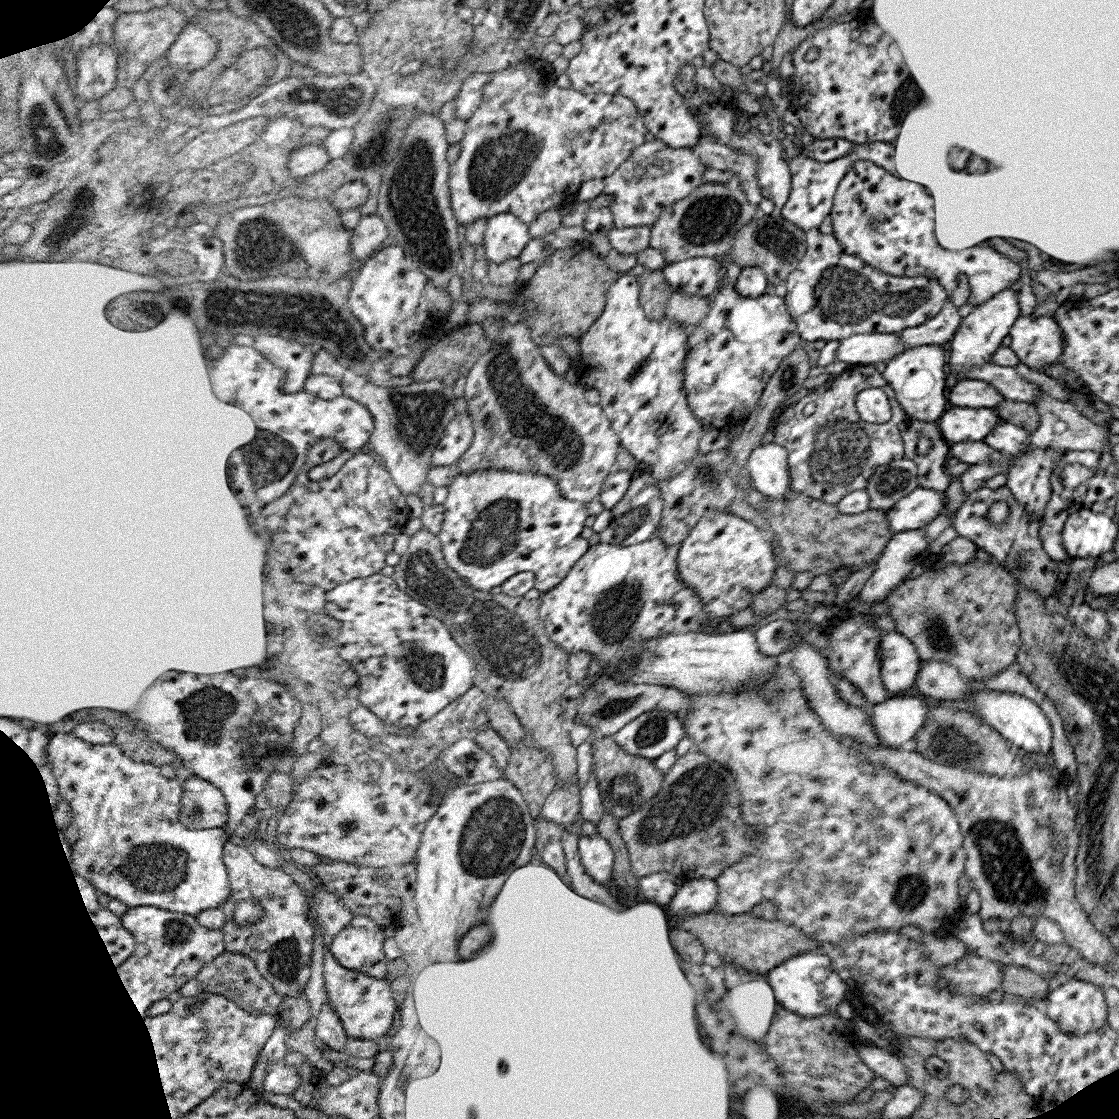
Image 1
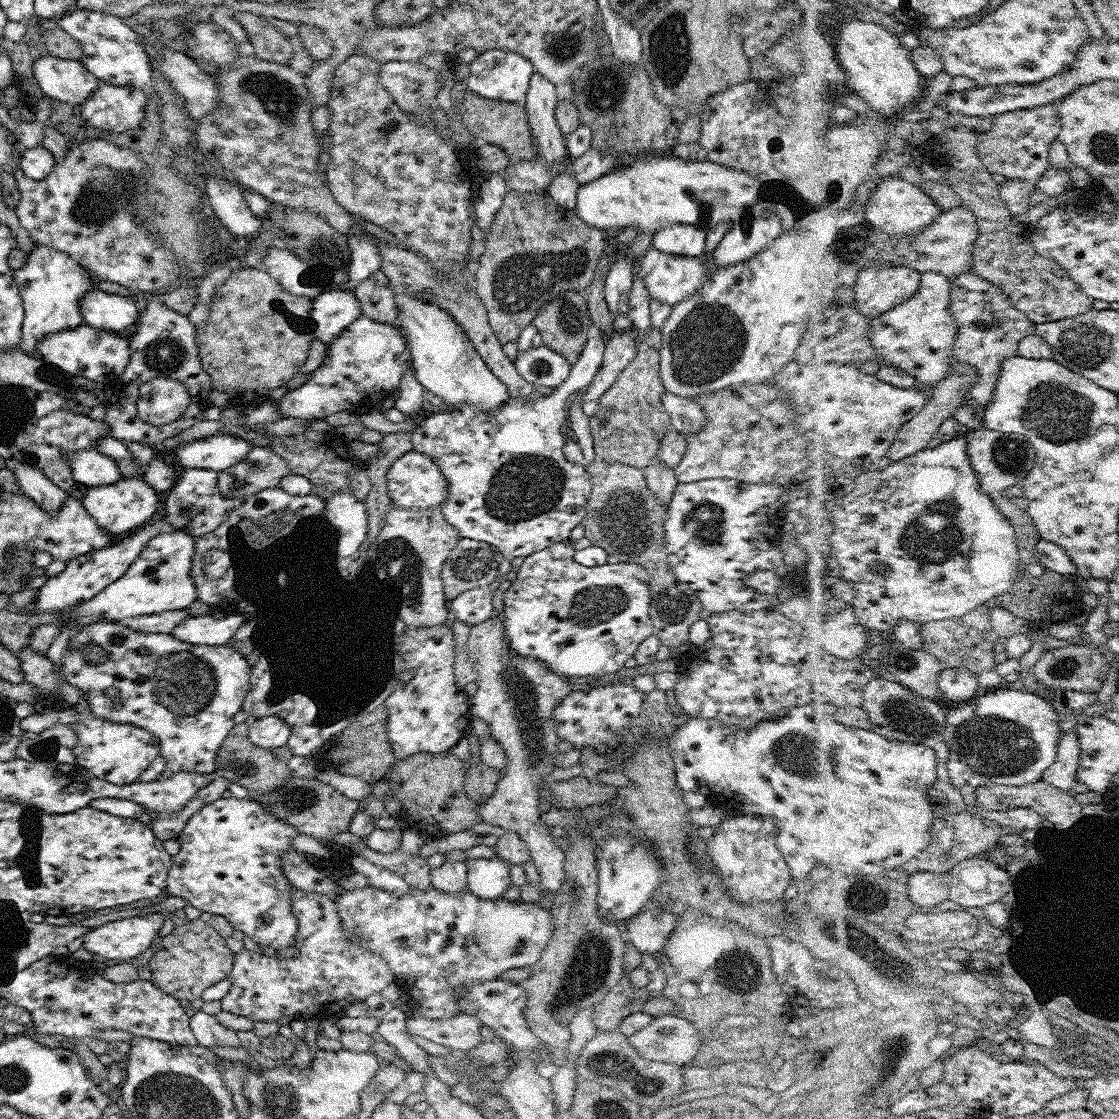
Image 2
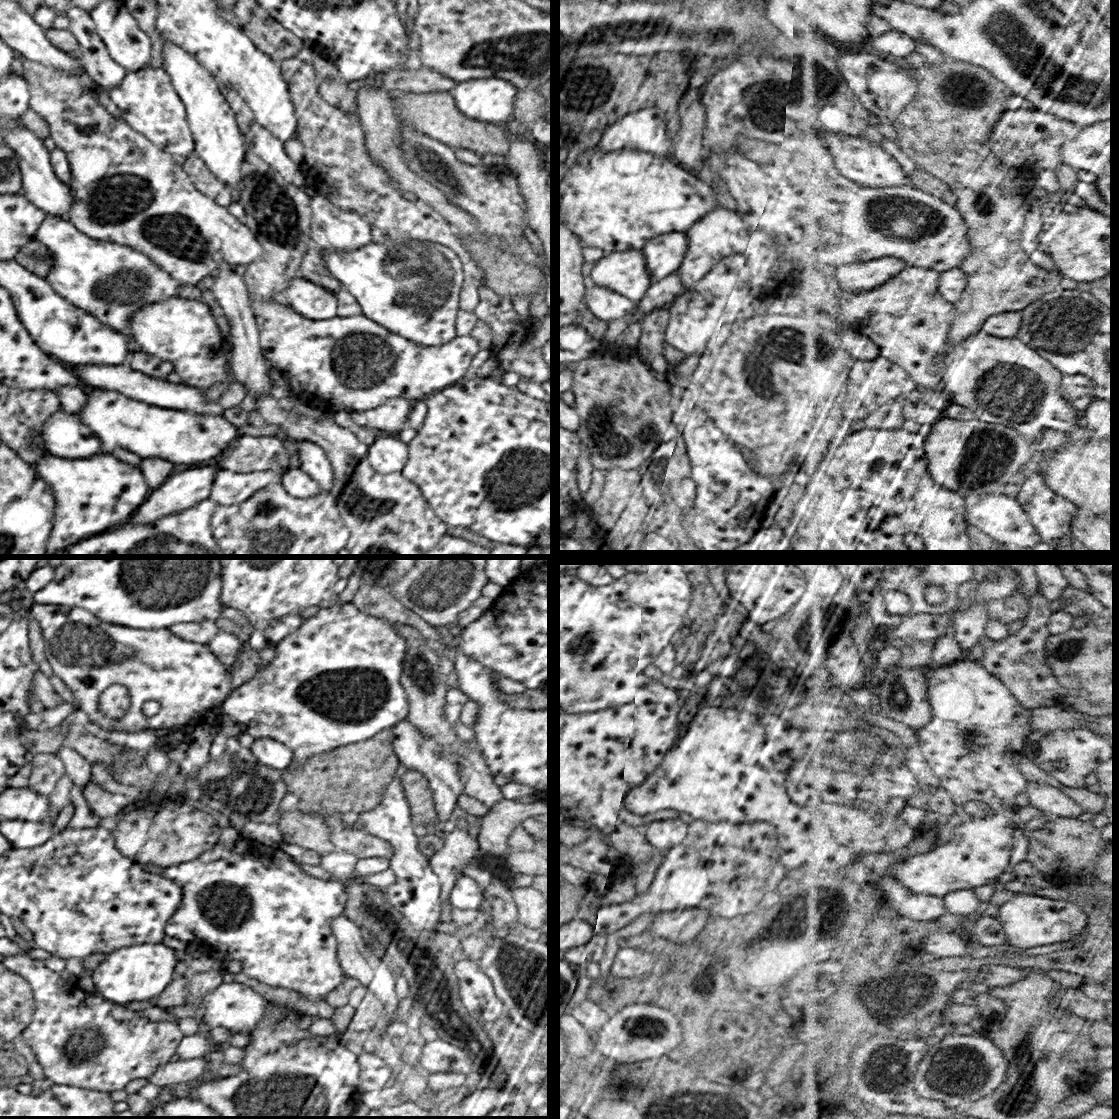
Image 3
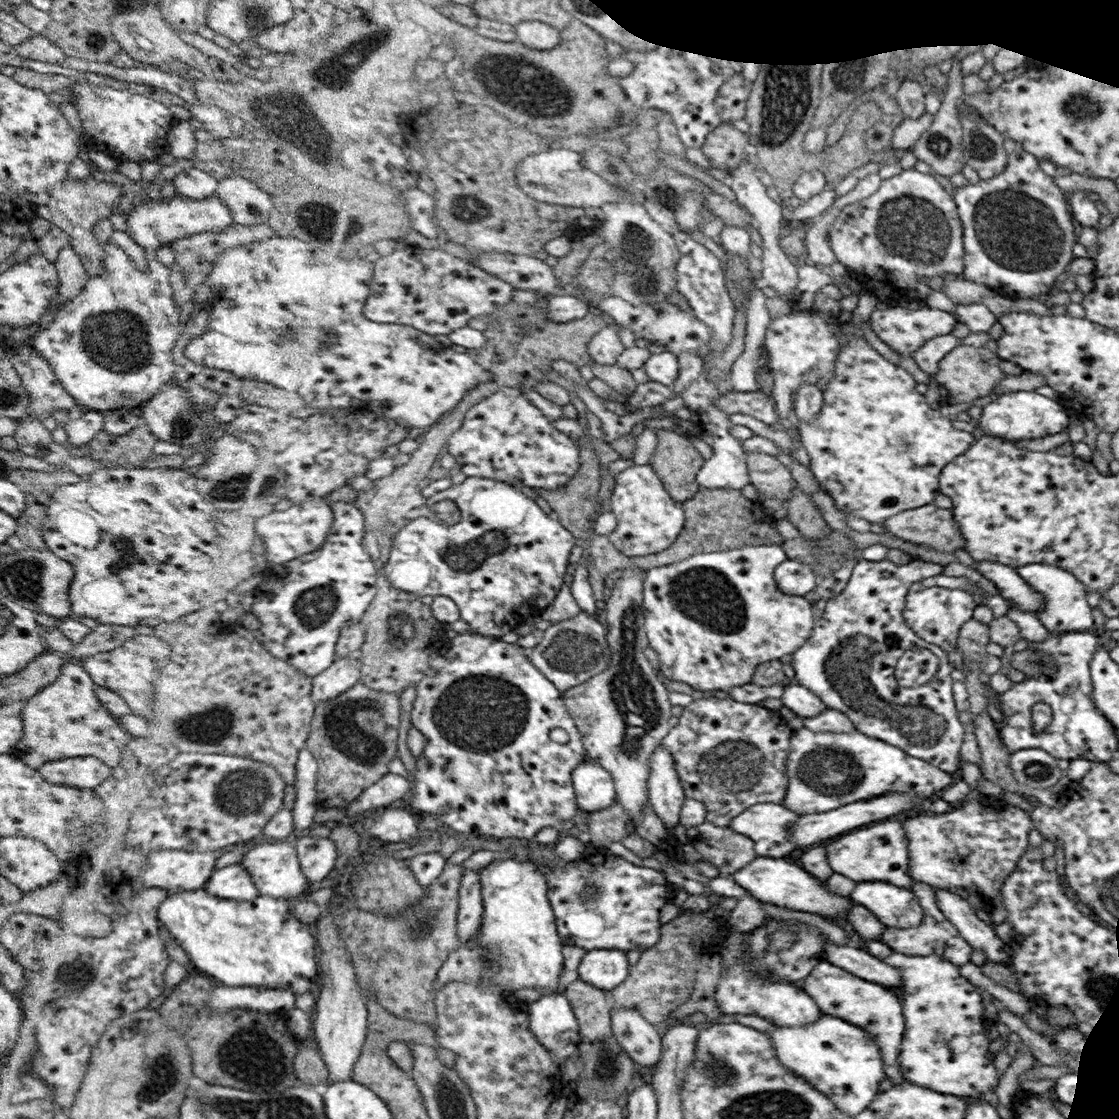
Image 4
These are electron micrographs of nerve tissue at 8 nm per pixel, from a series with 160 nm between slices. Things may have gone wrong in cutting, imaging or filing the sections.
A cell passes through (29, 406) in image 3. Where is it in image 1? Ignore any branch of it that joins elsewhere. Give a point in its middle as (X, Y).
(1029, 485)

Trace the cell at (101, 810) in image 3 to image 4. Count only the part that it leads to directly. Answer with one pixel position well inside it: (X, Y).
(939, 615)

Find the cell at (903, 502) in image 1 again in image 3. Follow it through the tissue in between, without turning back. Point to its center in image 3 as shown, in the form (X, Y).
(185, 437)

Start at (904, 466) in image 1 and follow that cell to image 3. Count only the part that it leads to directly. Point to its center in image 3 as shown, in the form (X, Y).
(246, 454)

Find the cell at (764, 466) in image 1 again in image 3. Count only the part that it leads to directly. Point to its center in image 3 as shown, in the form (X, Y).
(315, 462)

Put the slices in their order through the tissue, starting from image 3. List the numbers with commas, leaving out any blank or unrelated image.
3, 4, 2, 1

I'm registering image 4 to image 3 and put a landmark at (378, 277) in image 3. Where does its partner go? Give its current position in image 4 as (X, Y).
(533, 974)

